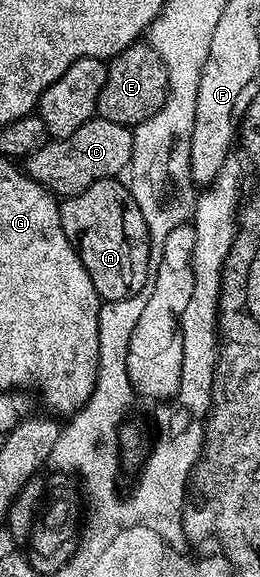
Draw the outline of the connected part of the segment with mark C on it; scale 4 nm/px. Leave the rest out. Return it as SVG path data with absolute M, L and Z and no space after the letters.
M95 118L84 122L84 126L70 136L47 139L34 153L25 157L24 171L55 196L69 198L88 190L92 182L121 177L129 169L133 156L133 131L125 124Z

